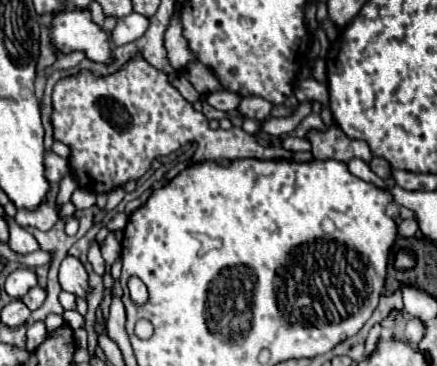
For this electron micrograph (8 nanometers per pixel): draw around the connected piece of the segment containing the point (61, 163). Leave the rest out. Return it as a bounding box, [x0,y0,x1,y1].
[45,151,71,183]

